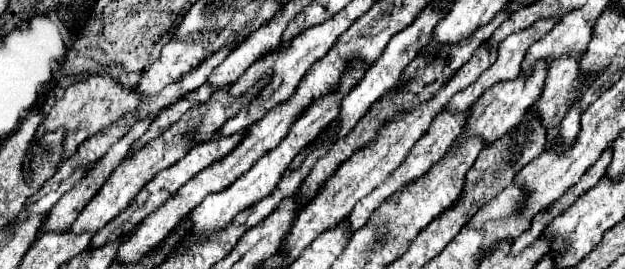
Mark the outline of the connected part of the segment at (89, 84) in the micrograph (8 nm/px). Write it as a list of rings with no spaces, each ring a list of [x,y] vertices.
[[[91,75],[85,81],[73,83],[71,87],[67,87],[63,99],[59,99],[51,113],[43,119],[43,123],[39,125],[37,131],[37,139],[41,139],[45,133],[49,131],[57,131],[57,129],[65,129],[65,139],[63,139],[63,157],[71,157],[77,147],[93,137],[95,133],[101,133],[103,129],[107,129],[111,123],[123,119],[127,113],[133,113],[137,109],[137,105],[141,103],[141,97],[135,95],[131,89],[121,87],[115,79],[111,79],[109,75]]]

